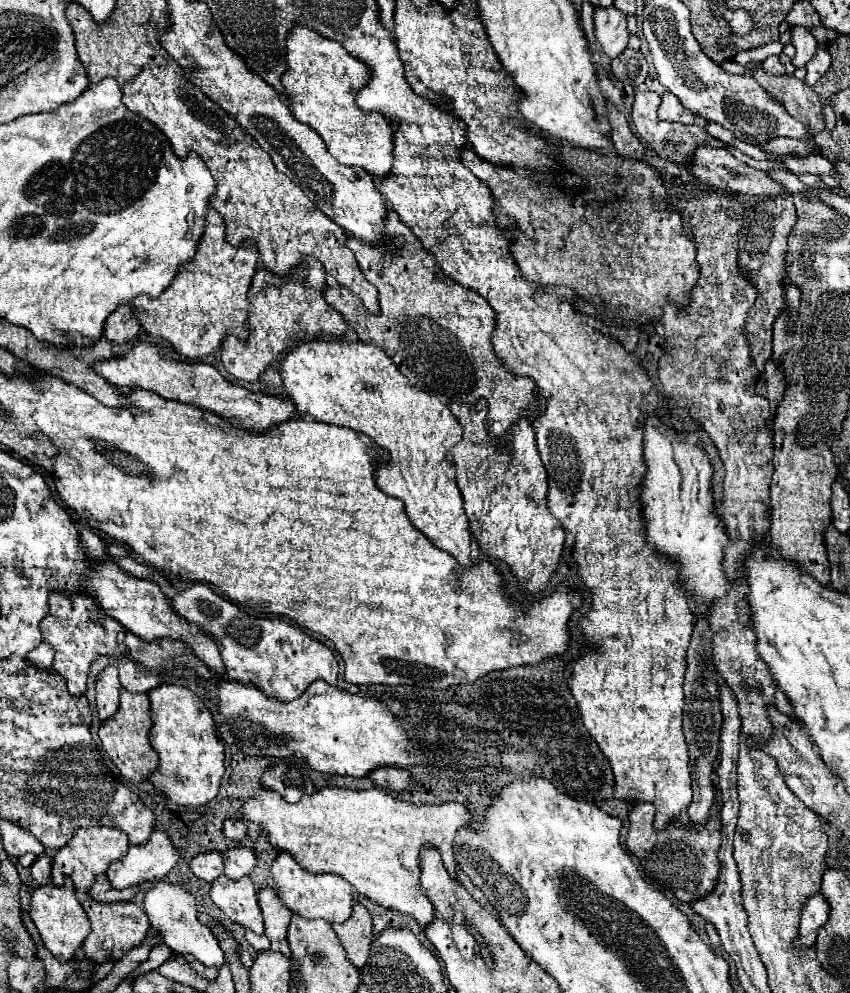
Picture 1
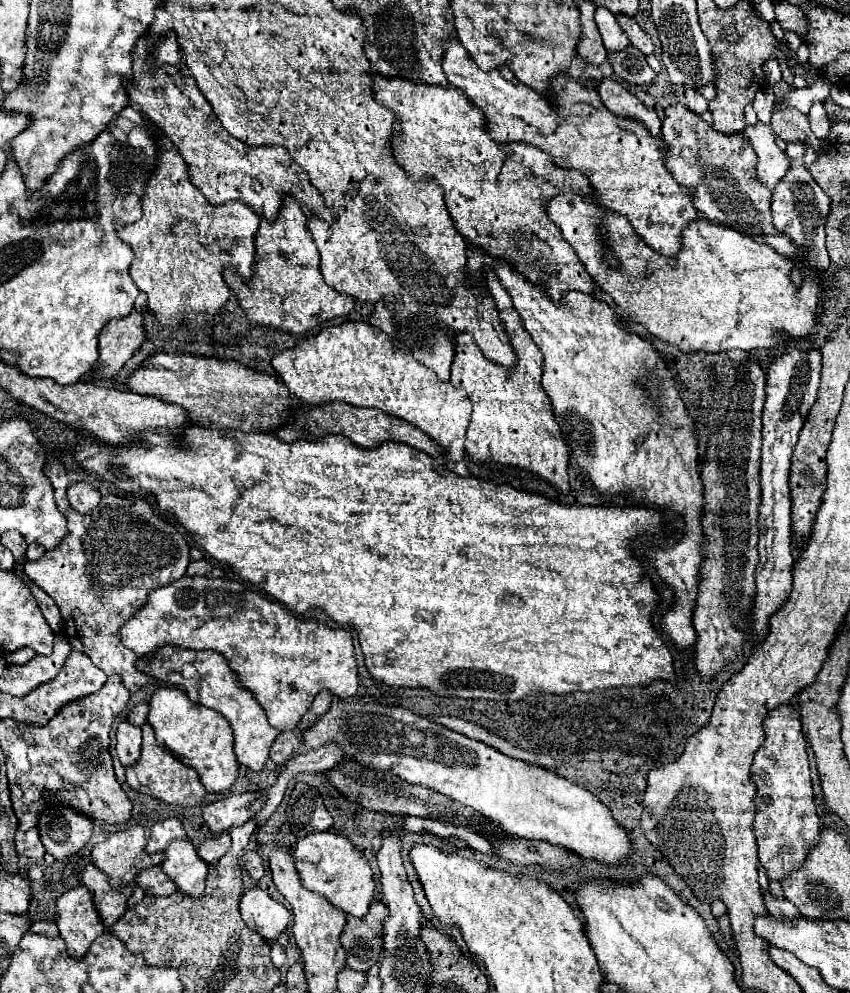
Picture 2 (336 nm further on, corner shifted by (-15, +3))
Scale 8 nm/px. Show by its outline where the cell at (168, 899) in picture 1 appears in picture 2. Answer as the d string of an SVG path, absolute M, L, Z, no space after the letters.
M173 842L165 852L161 864L169 880L175 882L177 890L185 896L203 896L207 864L197 856L191 842Z

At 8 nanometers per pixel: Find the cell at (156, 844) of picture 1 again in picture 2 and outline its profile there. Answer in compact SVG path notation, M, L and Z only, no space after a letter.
M167 818L151 828L151 838L147 842L147 852L163 852L175 840L189 840L183 824L177 818Z

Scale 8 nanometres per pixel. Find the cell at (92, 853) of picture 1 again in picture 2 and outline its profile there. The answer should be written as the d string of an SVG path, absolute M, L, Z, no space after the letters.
M131 826L131 828L125 828L125 830L111 834L109 838L105 838L103 842L99 842L91 848L91 864L99 866L101 872L105 872L109 876L113 888L127 886L129 882L133 882L133 878L141 870L163 862L163 854L147 854L145 852L145 844L149 840L149 834L151 834L151 830L143 828L143 826Z

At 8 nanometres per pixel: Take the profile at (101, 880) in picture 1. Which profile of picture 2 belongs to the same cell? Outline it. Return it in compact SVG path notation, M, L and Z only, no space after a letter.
M161 866L143 870L143 874L135 878L135 884L139 884L145 894L153 894L153 896L171 896L177 890L175 884L165 876Z

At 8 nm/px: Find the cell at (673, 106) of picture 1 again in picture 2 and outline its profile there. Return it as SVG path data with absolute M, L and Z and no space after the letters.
M687 88L687 90L685 90L685 98L687 98L687 106L689 106L691 112L695 112L697 116L701 116L703 112L707 112L707 102L705 102L705 98L703 98L697 90Z

